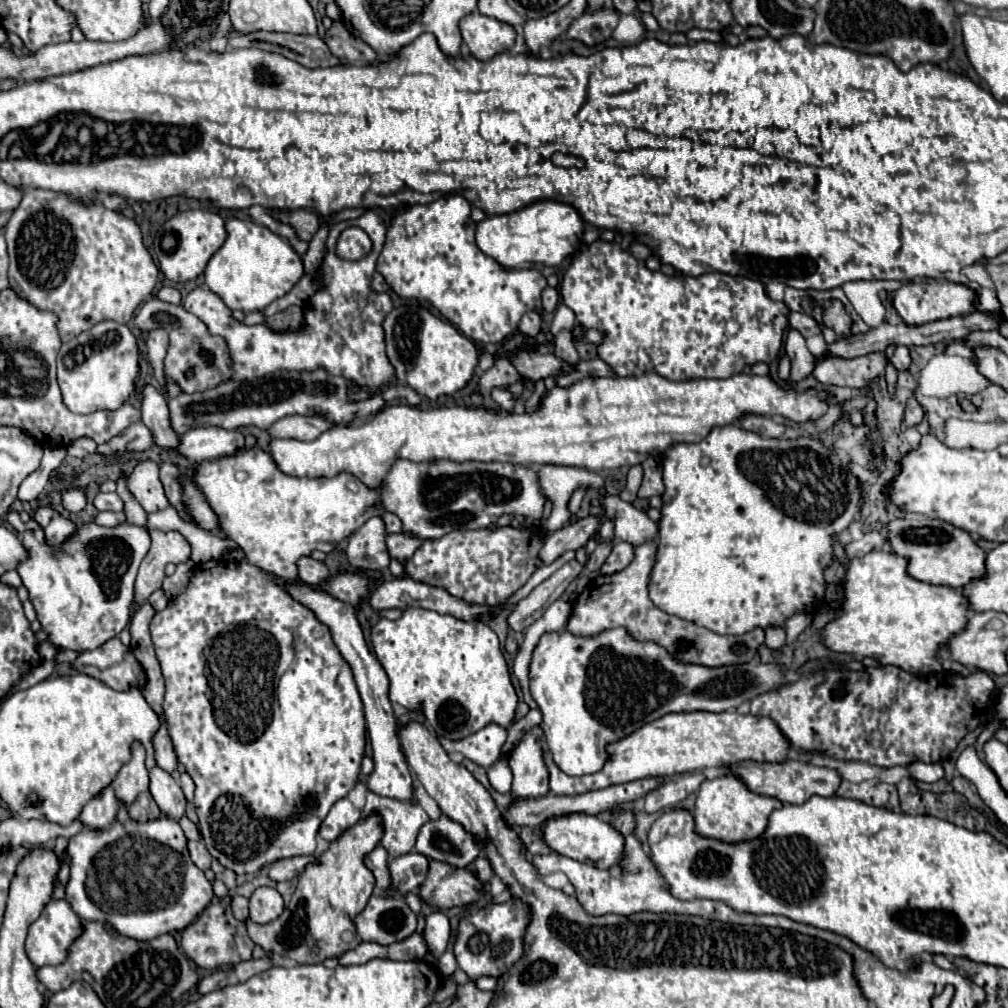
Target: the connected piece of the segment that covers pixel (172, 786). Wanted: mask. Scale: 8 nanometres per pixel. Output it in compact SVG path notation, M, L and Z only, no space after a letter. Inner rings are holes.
M158 766L150 770L150 794L168 818L180 820L186 816L186 798L178 782Z

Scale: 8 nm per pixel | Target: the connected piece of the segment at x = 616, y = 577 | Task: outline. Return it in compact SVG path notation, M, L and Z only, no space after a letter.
M646 542L636 548L634 560L622 570L612 576L598 576L590 580L578 598L572 604L572 614L564 626L574 636L598 636L610 628L626 628L628 636L640 642L656 642L662 644L670 656L690 664L702 664L708 668L720 668L730 664L748 664L752 662L754 654L758 654L760 644L764 642L764 630L756 628L742 636L720 636L708 628L702 628L694 622L686 622L678 616L670 616L658 610L648 598L648 578L656 558L656 542Z

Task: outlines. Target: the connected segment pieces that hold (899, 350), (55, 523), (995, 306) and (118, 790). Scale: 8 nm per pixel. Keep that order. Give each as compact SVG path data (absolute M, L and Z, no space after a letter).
M900 345L897 346L893 357L891 358L891 363L898 371L908 370L912 360L910 357L910 351L907 346Z
M54 516L50 520L50 524L44 528L48 544L60 544L60 542L64 542L74 530L76 530L76 524L70 522L70 520L66 520L66 518L62 518L62 516Z
M968 280L966 284L968 284L968 288L974 288L974 292L976 292L976 296L978 296L978 300L976 300L976 304L974 304L974 308L976 308L978 312L1002 312L1002 304L998 302L994 290L982 288L980 284L970 282L970 280Z
M134 744L132 760L120 768L118 776L112 782L118 802L126 808L130 808L140 792L148 790L148 770L144 766L144 756L144 748L140 744Z

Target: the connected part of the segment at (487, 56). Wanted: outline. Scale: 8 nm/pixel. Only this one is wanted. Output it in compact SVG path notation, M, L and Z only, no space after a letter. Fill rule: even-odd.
M478 10L460 20L460 32L472 56L482 62L492 60L496 54L506 52L516 40L516 32L510 24L484 16Z

